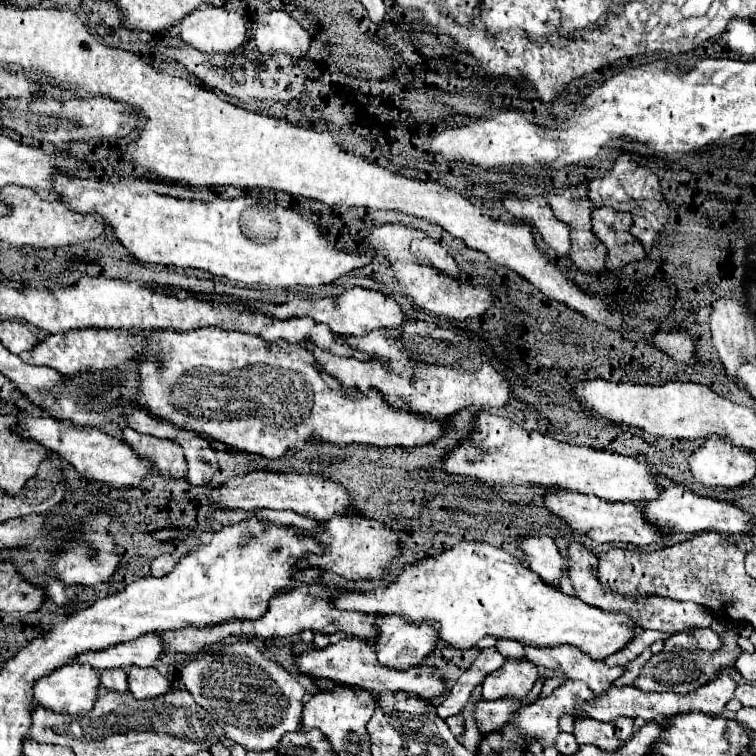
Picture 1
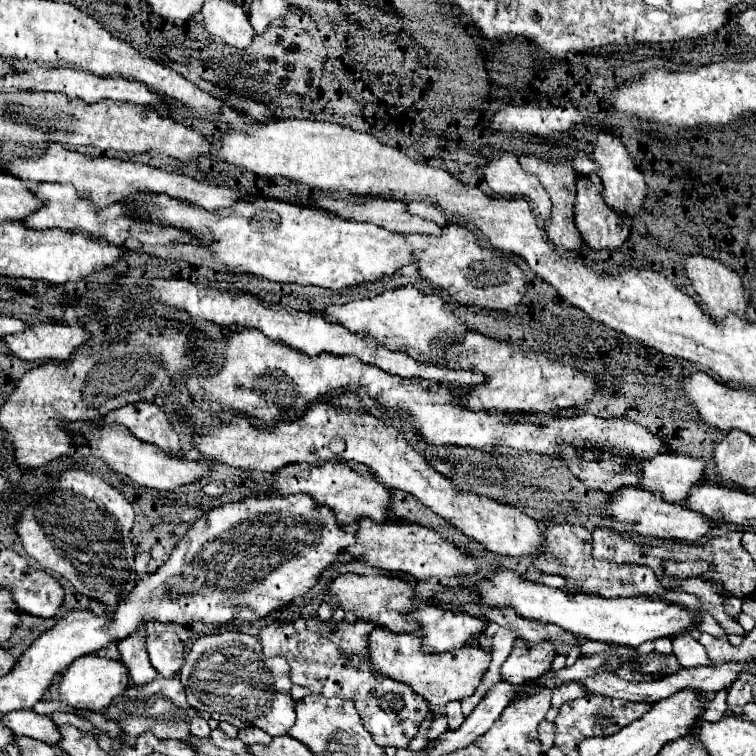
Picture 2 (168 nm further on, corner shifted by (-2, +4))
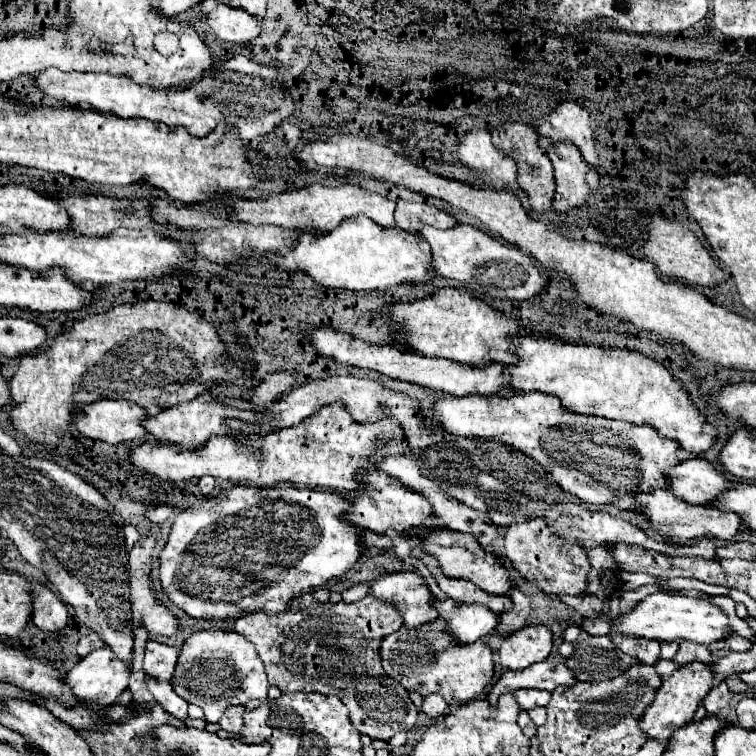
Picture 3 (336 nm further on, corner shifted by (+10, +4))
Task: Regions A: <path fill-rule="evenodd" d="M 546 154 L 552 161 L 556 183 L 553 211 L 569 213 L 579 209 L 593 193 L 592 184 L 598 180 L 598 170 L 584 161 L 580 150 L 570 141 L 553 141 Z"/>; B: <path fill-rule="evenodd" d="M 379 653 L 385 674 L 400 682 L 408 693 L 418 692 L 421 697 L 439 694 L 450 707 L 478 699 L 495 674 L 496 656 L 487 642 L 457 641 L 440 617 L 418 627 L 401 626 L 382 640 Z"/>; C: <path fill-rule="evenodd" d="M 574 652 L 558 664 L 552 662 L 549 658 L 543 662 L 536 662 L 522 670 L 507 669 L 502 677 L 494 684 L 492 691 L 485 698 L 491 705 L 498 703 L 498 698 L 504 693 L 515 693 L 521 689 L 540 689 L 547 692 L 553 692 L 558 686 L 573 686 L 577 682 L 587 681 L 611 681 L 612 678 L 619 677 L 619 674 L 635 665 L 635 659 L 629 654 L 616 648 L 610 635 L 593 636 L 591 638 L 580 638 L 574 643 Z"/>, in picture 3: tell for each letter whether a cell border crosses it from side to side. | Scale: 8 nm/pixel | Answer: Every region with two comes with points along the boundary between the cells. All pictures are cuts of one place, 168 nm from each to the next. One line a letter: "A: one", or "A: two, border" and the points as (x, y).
A: one
B: one
C: two, border (560, 661), (572, 672), (577, 681)

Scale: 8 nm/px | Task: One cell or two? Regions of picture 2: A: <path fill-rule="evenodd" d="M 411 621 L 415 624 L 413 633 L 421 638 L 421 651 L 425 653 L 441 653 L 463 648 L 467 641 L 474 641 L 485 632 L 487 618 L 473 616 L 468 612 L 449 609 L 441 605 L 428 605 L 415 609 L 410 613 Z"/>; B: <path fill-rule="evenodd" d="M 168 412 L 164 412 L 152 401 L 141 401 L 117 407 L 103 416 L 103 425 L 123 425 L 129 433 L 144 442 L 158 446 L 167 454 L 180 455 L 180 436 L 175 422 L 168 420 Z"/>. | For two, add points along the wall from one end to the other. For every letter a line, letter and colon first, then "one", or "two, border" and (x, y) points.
A: one
B: one

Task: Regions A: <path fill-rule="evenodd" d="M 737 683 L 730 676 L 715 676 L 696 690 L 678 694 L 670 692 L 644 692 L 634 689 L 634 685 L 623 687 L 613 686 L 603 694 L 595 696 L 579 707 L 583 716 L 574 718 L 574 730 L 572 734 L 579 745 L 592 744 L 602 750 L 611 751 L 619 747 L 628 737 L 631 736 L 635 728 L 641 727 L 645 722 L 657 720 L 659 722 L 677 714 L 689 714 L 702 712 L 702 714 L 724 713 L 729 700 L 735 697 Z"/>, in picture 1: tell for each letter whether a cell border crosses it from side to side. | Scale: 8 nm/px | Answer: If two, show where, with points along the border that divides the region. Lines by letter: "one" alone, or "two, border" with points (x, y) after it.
A: two, border (583, 715), (604, 721), (627, 716), (634, 721), (636, 727)

